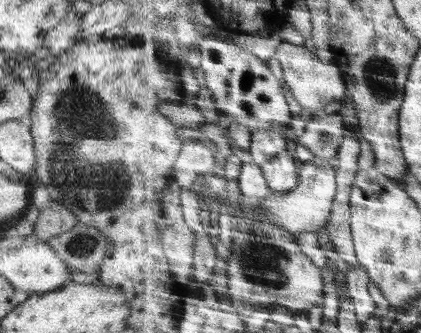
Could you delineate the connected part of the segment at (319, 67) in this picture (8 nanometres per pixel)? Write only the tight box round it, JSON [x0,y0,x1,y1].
[276,42,348,116]

